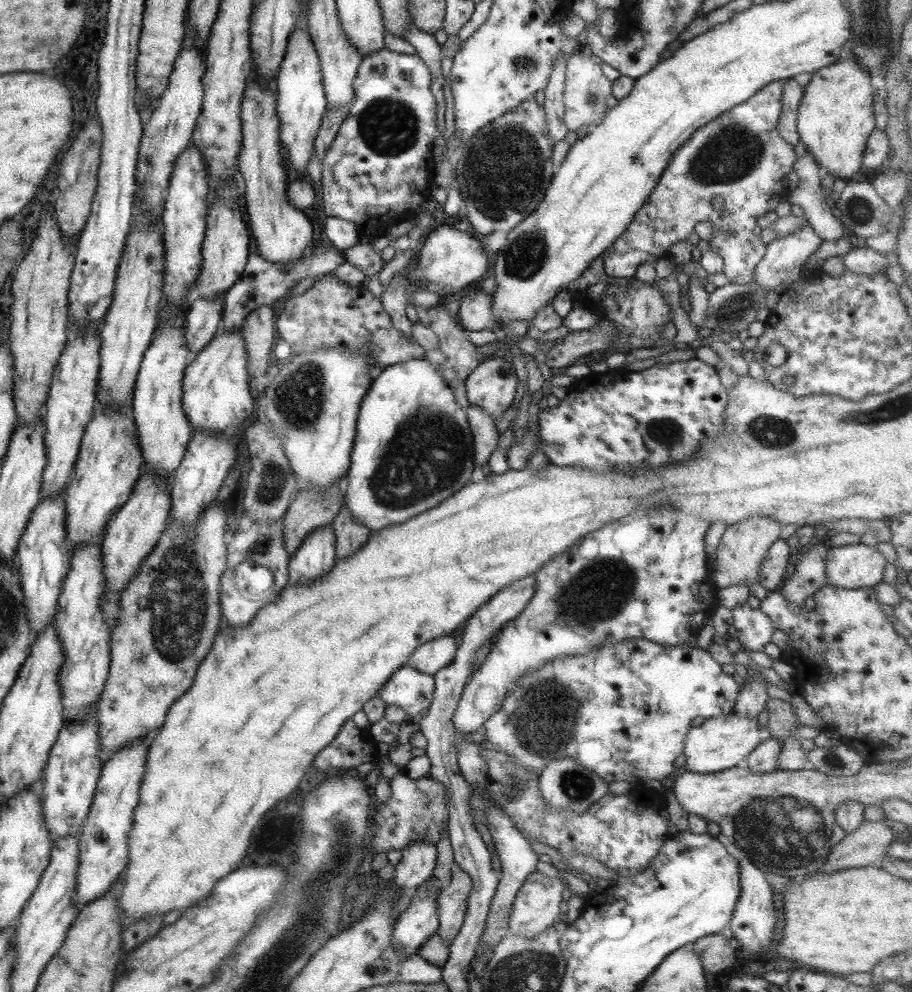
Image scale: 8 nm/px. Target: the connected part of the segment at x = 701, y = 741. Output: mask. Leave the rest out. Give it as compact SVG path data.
M735 713L708 718L696 727L690 727L683 740L685 756L683 768L697 774L711 774L741 765L743 759L760 743L765 735L755 717L739 717Z

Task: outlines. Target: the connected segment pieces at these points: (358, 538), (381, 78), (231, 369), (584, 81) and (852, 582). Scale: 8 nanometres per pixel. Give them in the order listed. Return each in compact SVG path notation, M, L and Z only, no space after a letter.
M345 507L337 512L337 516L333 518L330 526L335 535L334 555L336 560L349 558L354 551L360 550L370 534L369 528L355 522Z
M383 48L362 57L353 80L354 100L346 106L347 116L321 161L322 210L326 217L339 218L356 227L360 240L342 254L345 261L367 277L378 274L383 266L379 252L371 246L373 238L386 236L391 224L413 218L421 202L430 198L428 189L433 183L436 166L432 158L432 143L438 132L436 104L429 90L430 82L429 68L417 54L399 54Z
M241 330L215 334L197 355L190 357L184 370L181 408L191 428L213 436L247 418L255 404L249 393L249 380Z
M583 49L571 54L566 60L566 72L564 75L563 90L563 107L564 120L563 123L568 130L576 132L581 126L593 128L605 117L608 107L606 100L611 96L612 82L609 82L603 76L599 64L595 63L589 57L584 56Z
M846 544L830 548L824 561L826 582L844 590L876 588L883 583L886 561L875 547Z

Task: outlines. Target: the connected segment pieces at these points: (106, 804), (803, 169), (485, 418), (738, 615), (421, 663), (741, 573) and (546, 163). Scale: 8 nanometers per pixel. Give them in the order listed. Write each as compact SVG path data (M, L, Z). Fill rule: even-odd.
M152 734L126 741L127 746L115 750L115 754L111 754L102 763L89 812L79 830L77 860L80 866L75 879L75 893L71 897L71 902L77 907L103 896L115 885L115 880L127 864L127 837L133 825L133 809L139 801L139 785L143 778L151 736Z
M805 152L801 158L795 159L793 172L799 176L798 185L789 191L784 199L789 204L797 204L803 209L807 224L819 239L827 242L839 240L846 232L819 193L820 176L817 162Z
M469 404L465 410L466 420L473 440L473 466L476 474L485 464L498 443L499 434L495 430L493 418L485 414L479 406Z
M743 603L730 609L732 615L732 632L741 646L751 651L761 651L767 642L771 642L774 632L773 624L765 614L753 610Z
M451 636L437 637L419 645L409 655L406 665L423 674L433 676L441 667L448 666L455 656L458 639Z
M765 515L745 517L734 525L727 525L719 539L715 555L715 572L711 572L710 580L716 589L727 592L736 584L751 585L759 576L761 562L764 560L767 550L779 536L781 528L777 521Z
M532 97L518 108L479 128L475 137L458 151L459 156L453 165L454 184L459 190L459 196L465 200L466 219L476 237L483 240L495 230L507 233L537 209L556 169L551 160L554 145L549 141L546 131L542 106L537 105Z

